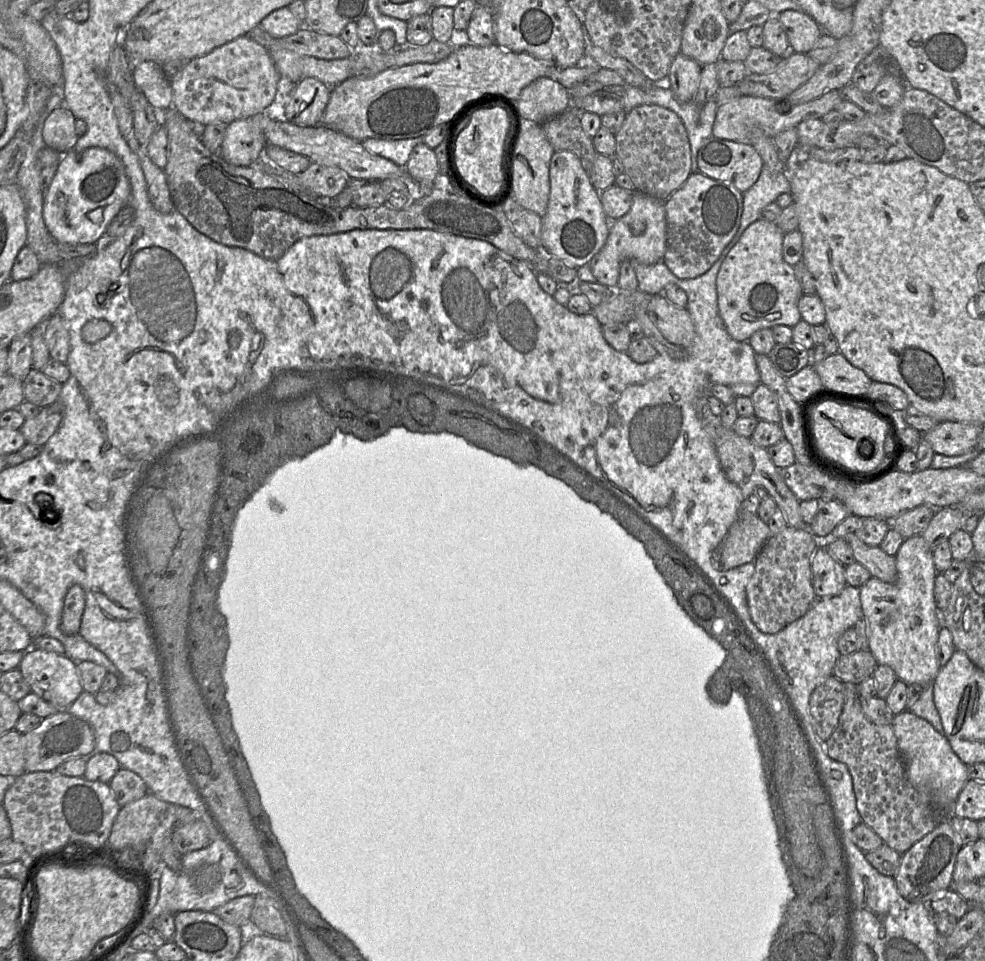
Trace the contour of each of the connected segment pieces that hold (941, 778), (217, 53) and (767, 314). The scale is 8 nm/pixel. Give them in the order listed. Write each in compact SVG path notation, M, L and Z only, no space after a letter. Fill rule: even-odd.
M910 711L895 715L892 726L908 780L930 799L932 806L952 815L954 804L969 780L968 766L956 755L944 734Z
M248 36L228 42L209 54L190 60L184 68L171 79L172 107L188 121L209 125L230 124L263 113L274 101L277 84L281 76L268 52L263 46Z
M759 218L746 228L719 269L716 279L719 314L736 341L749 342L757 330L777 325L794 327L802 319L798 301L803 292L793 266L783 258L784 234L774 222Z

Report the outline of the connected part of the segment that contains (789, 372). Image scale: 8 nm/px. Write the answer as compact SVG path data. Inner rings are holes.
M776 343L767 355L774 368L785 379L788 379L809 364L809 352L804 347L791 343Z

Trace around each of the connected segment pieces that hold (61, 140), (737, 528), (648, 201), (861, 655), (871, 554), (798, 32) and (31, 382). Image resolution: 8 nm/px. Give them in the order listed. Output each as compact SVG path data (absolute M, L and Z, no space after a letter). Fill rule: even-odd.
M65 106L53 109L43 123L44 145L61 154L73 150L79 138L75 132L75 120L73 113Z
M740 505L736 521L731 525L727 535L721 542L721 556L719 561L721 568L732 569L755 561L770 536L771 533L768 524L762 521L758 514L742 510Z
M634 192L630 210L621 218L610 221L607 240L601 250L588 263L596 281L609 288L618 288L620 263L624 259L642 264L662 261L666 251L665 201Z
M866 650L841 655L837 660L833 675L843 683L859 685L865 679L873 677L878 663L873 654Z
M849 533L843 539L852 548L856 562L863 565L872 577L891 584L897 581L895 556L888 555L879 546L865 544L855 533Z
M786 10L777 16L785 28L790 52L809 53L823 34L823 29L804 11Z
M33 368L29 370L22 384L24 399L40 408L57 401L62 389L61 383Z

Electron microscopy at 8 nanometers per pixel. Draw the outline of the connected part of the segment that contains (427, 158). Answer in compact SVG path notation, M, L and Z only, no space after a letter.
M424 142L416 145L410 153L404 169L420 187L432 187L438 174L438 162L434 150Z

